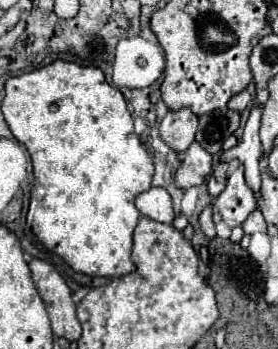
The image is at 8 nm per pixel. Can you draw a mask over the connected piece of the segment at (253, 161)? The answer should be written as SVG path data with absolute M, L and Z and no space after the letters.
M243 134L239 144L231 150L225 150L219 160L229 162L233 158L237 158L245 166L245 182L253 190L255 200L259 200L259 188L261 188L261 170L259 170L261 142L259 142L259 134Z

